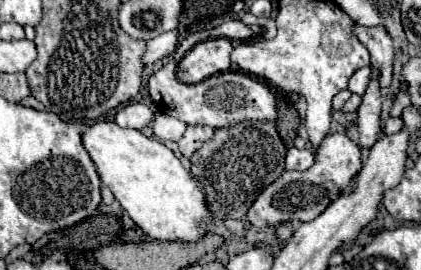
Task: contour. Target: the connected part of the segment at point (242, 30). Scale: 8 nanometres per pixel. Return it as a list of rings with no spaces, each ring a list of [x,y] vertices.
[[[231,19],[227,23],[221,23],[215,29],[209,31],[199,31],[193,33],[189,37],[185,37],[173,57],[169,59],[169,63],[165,63],[163,67],[159,67],[147,81],[149,87],[149,95],[153,99],[153,103],[167,115],[187,123],[187,125],[209,125],[213,129],[221,129],[221,127],[229,127],[229,125],[237,125],[237,121],[243,119],[259,119],[259,121],[275,121],[277,119],[277,109],[275,109],[275,93],[269,89],[269,85],[265,85],[263,81],[245,75],[245,73],[221,73],[221,75],[213,75],[205,81],[201,81],[199,85],[185,85],[177,79],[177,63],[181,61],[181,57],[199,41],[211,39],[211,37],[227,37],[231,41],[247,41],[251,39],[255,33],[249,25],[245,25],[241,19]]]

